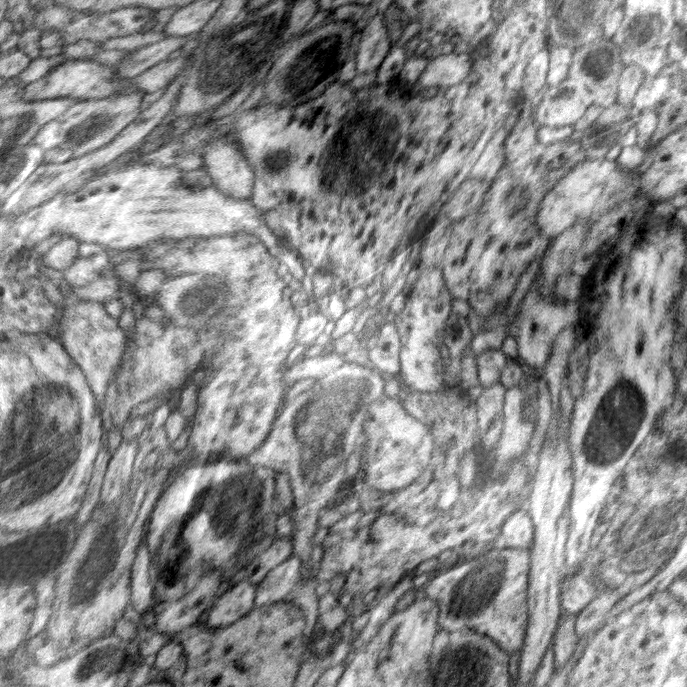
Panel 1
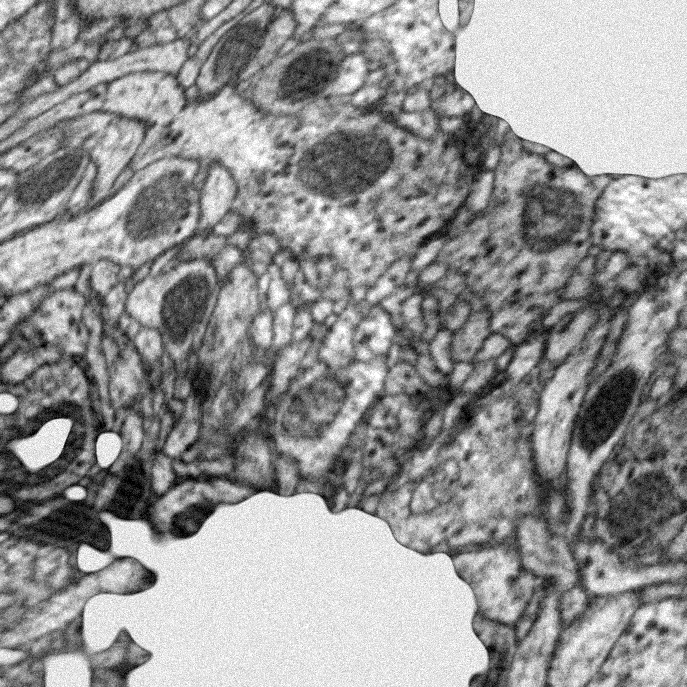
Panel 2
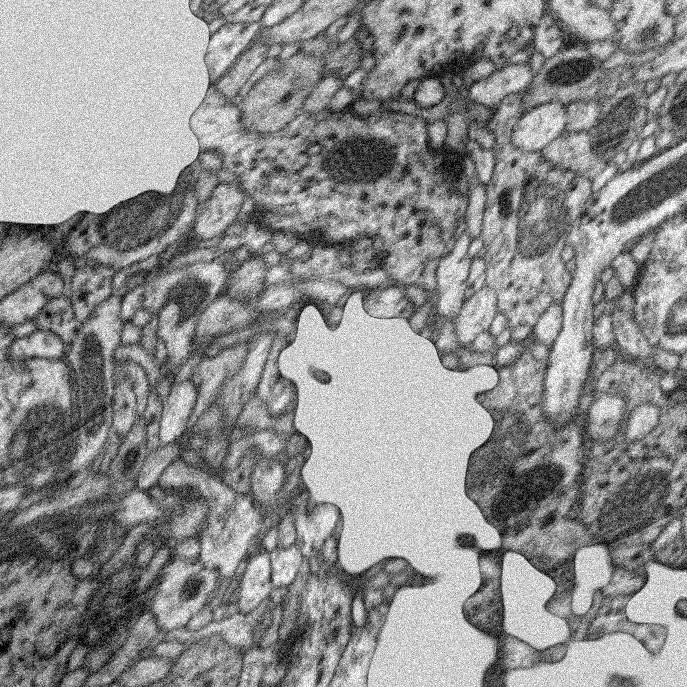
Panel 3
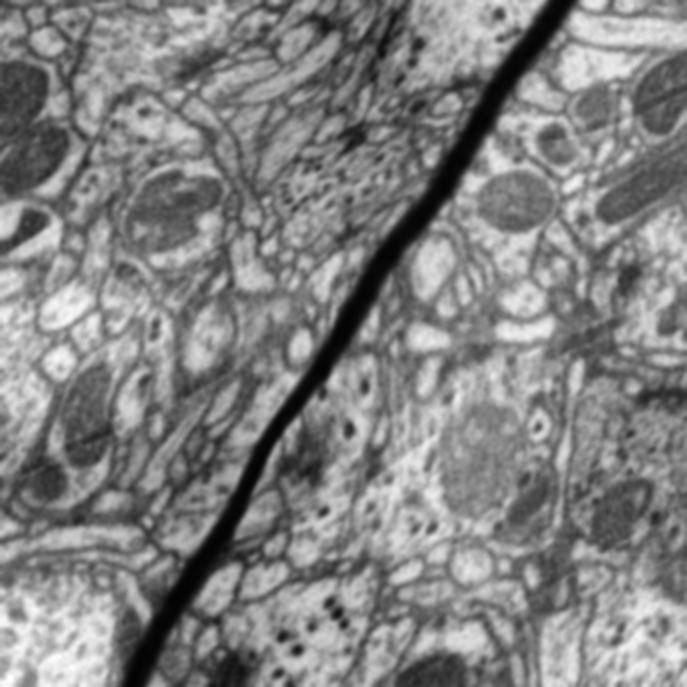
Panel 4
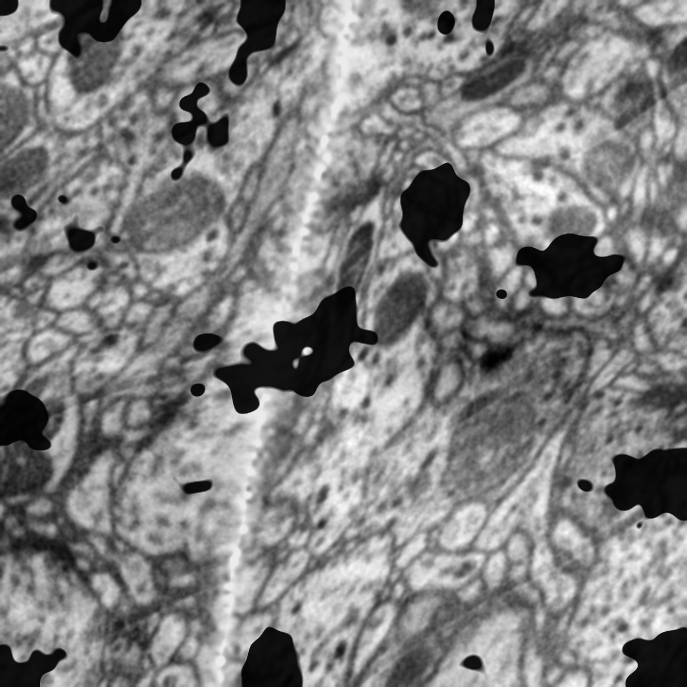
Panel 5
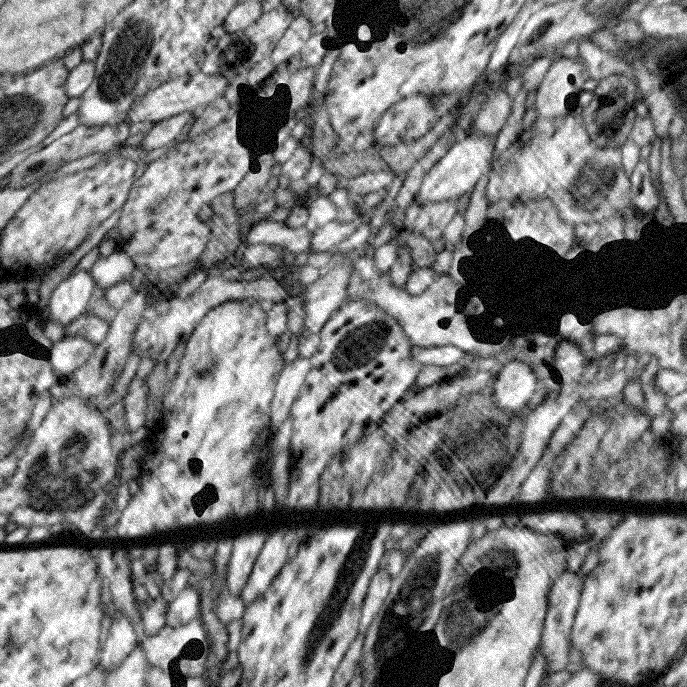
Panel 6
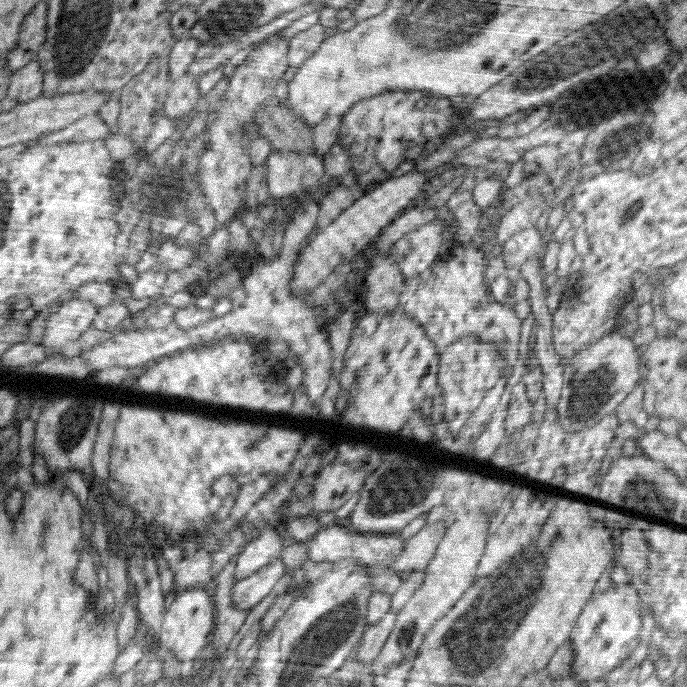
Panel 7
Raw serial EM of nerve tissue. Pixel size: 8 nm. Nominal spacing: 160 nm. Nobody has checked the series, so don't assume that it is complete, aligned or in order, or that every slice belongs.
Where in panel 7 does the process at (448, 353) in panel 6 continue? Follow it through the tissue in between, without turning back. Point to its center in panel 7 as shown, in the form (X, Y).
(466, 373)

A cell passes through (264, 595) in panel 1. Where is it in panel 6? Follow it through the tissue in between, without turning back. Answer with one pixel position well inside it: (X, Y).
(271, 560)

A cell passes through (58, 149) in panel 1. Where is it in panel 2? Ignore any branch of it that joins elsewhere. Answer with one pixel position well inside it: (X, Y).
(115, 143)

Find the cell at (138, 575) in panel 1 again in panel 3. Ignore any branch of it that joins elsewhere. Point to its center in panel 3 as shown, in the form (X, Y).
(187, 586)

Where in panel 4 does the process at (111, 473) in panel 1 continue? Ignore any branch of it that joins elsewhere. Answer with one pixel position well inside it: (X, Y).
(133, 400)

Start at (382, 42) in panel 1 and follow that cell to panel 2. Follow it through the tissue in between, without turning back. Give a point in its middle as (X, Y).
(354, 73)

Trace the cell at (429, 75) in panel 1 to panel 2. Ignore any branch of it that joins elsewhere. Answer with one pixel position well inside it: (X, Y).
(457, 103)

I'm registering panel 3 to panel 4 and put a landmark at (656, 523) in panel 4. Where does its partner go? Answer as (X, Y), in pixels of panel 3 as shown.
(660, 520)

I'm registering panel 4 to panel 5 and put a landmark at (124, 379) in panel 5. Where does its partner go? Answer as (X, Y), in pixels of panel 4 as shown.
(154, 399)

